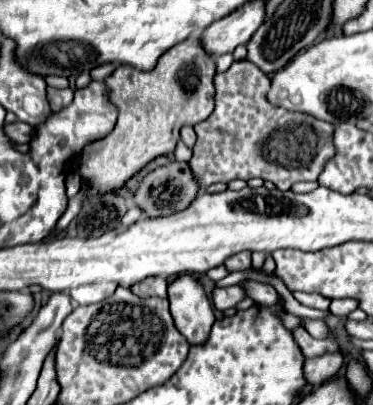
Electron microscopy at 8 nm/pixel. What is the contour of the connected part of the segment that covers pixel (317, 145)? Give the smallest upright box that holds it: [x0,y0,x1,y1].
[189,60,335,192]

